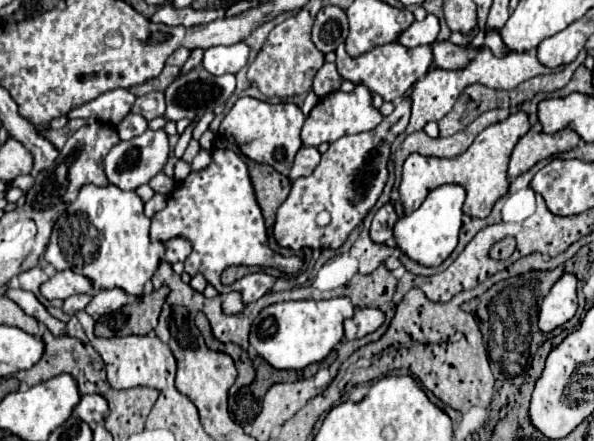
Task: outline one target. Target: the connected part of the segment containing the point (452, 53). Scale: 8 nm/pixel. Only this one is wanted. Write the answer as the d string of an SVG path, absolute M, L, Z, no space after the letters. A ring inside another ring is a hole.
M437 42L433 48L433 62L443 70L463 70L471 64L473 56L469 46L457 46L453 42Z

